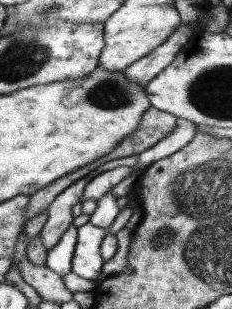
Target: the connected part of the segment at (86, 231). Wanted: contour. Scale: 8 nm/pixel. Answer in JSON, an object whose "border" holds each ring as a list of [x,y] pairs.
{"border":[[[132,191],[128,195],[128,203],[119,211],[119,216],[116,216],[111,226],[87,222],[78,228],[77,244],[72,258],[72,271],[77,276],[95,280],[101,274],[104,265],[101,244],[105,240],[105,235],[107,233],[116,235],[129,222],[134,208],[138,207],[138,200],[133,196]]]}

